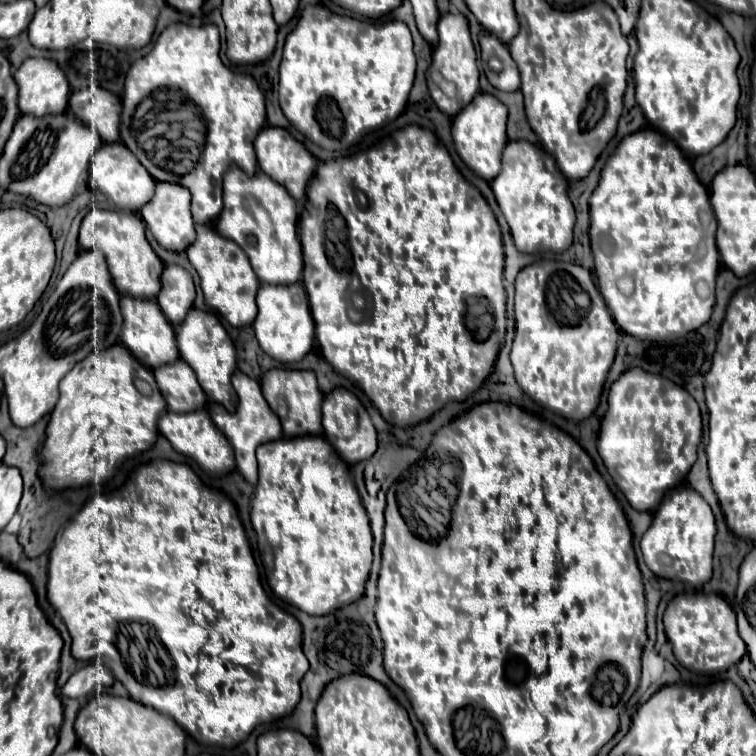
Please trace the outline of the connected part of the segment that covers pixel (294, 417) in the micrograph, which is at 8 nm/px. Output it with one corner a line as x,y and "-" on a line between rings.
273,368
261,378
263,396
271,406
277,406
277,400
285,400
287,418
283,420
285,436
319,436
321,434
321,402
323,392
317,386
313,370
293,370
293,368

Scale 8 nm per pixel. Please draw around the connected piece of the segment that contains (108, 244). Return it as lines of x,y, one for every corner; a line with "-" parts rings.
101,208
89,210
79,230
79,248
103,252
115,288
121,294
129,294
135,298
155,298
157,292
161,290
159,278
163,272
163,262
151,248
145,230
147,226
137,214
121,210
101,210

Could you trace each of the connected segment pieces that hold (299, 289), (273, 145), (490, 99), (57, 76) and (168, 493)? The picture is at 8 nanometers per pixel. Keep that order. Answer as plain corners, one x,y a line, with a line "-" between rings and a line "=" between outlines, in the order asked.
261,282
257,290
257,316
253,320
253,330
259,346
265,354
279,362
299,362
313,348
315,324
309,312
309,300
301,284
275,286
=
265,126
265,128
261,128
261,132
257,134
253,146
255,146
259,170
263,170
263,172
265,172
267,176
271,176
275,182
283,184
295,200
305,198
307,180
311,178
311,174
313,174
313,170
315,170
315,166
317,166
315,156
305,148
305,144
299,142
299,140
297,140
289,130
285,130
285,128
=
477,92
473,104
469,104
469,108
463,108
461,116
457,116
457,120
453,120
451,124
455,150
459,152
463,162
485,180
493,180
501,170
501,152
507,144
505,122
507,122
505,104
501,104
493,94
=
27,58
15,72
19,86
21,114
59,114
67,110
69,82
57,62
47,58
=
153,460
151,464
137,466
129,476
129,482
133,484
123,484
117,490
117,496
103,492
93,494
87,504
73,516
73,520
65,524
63,532
55,536
53,548
49,550
47,598
71,634
71,654
77,660
91,660
95,656
101,658
107,664
105,668
127,688
133,700
171,716
197,742
219,746
241,744
257,724
287,716
297,706
301,698
301,680
309,670
309,662
305,660
305,652
301,648
301,624
297,624
297,618
279,608
265,592
259,580
253,550
231,498
227,498
221,490
205,486
189,464
171,460

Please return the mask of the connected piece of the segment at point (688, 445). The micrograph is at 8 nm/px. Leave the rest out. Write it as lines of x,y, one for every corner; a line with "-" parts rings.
643,368
625,370
613,384
597,448
611,478
635,510
657,510
665,492
685,482
699,440
699,406
685,388

